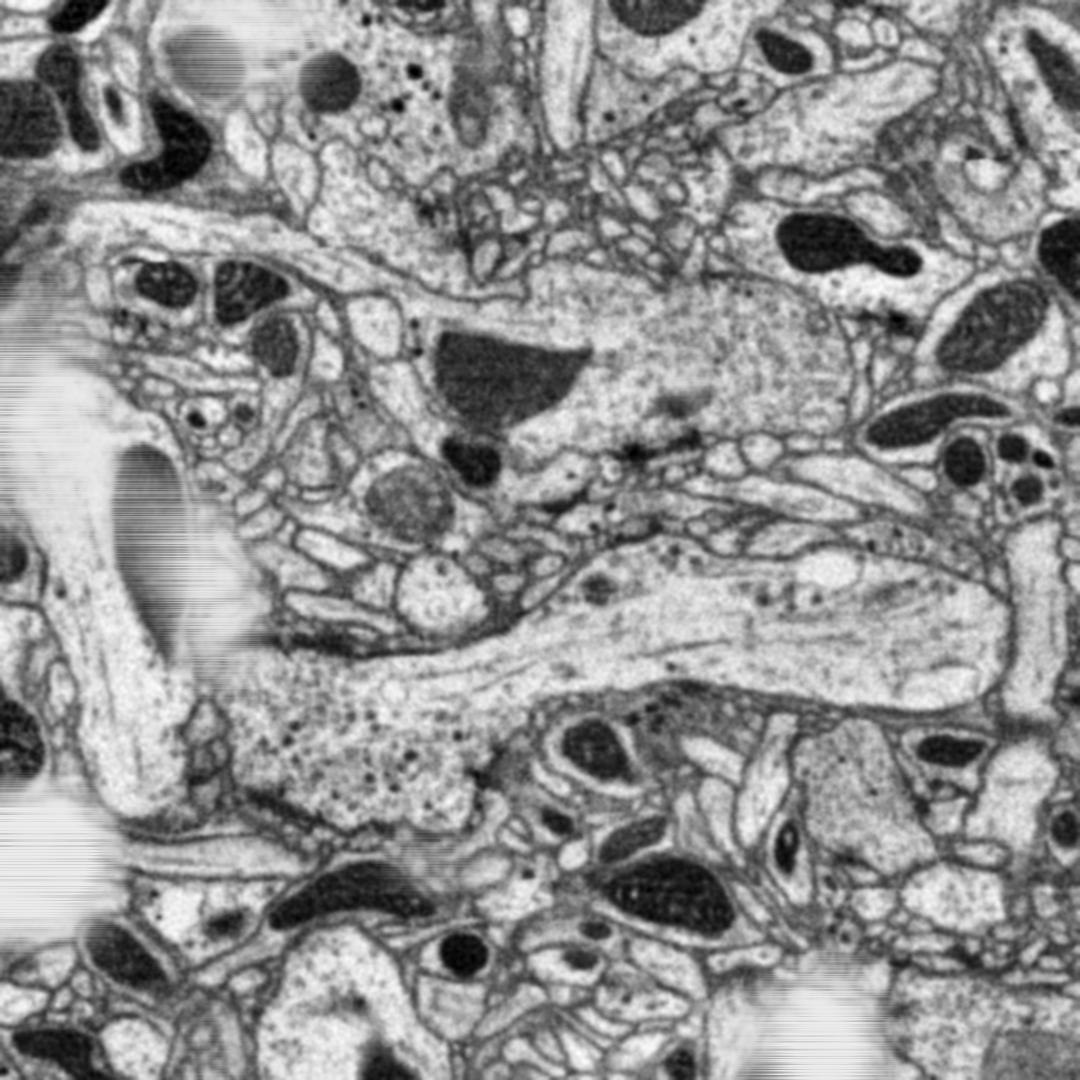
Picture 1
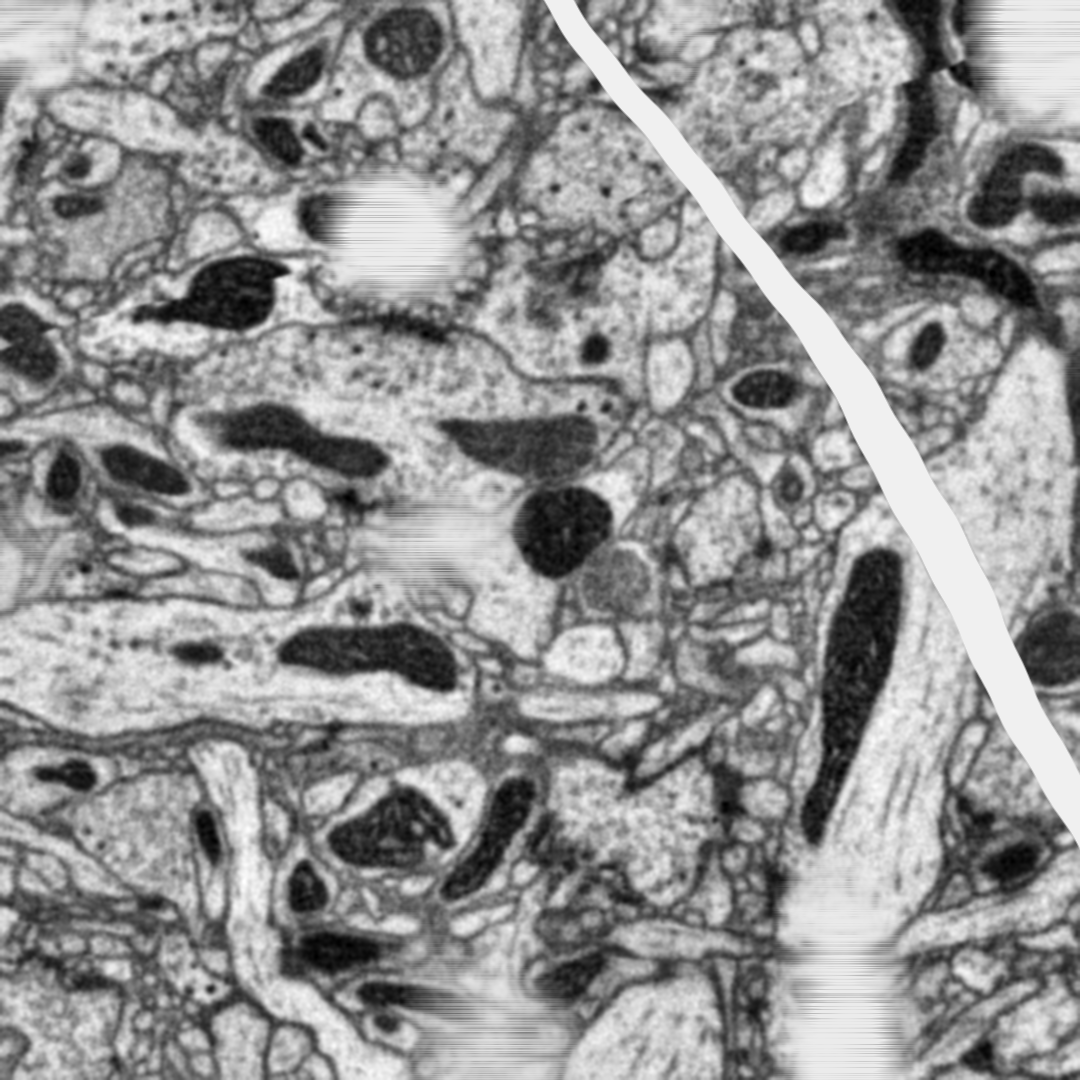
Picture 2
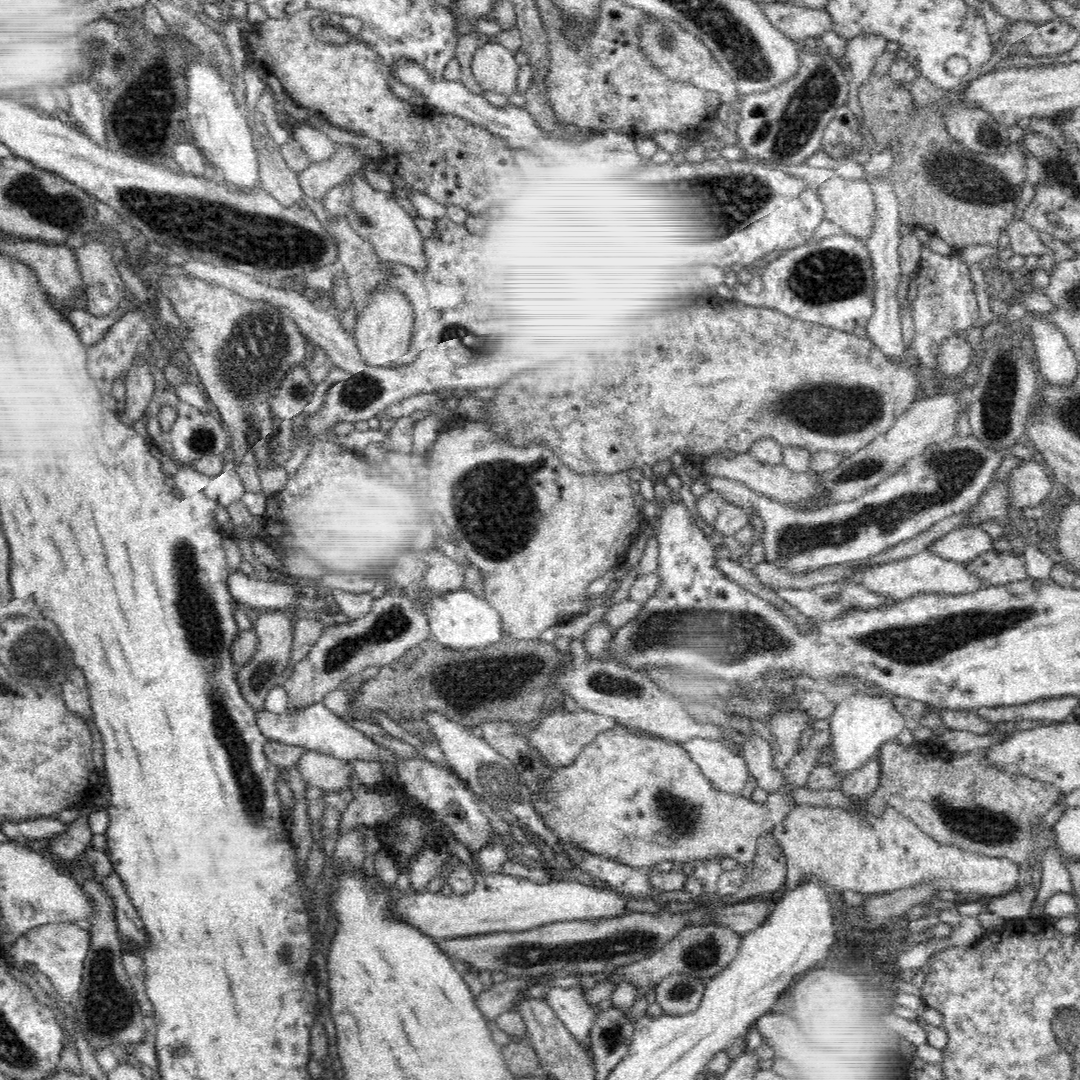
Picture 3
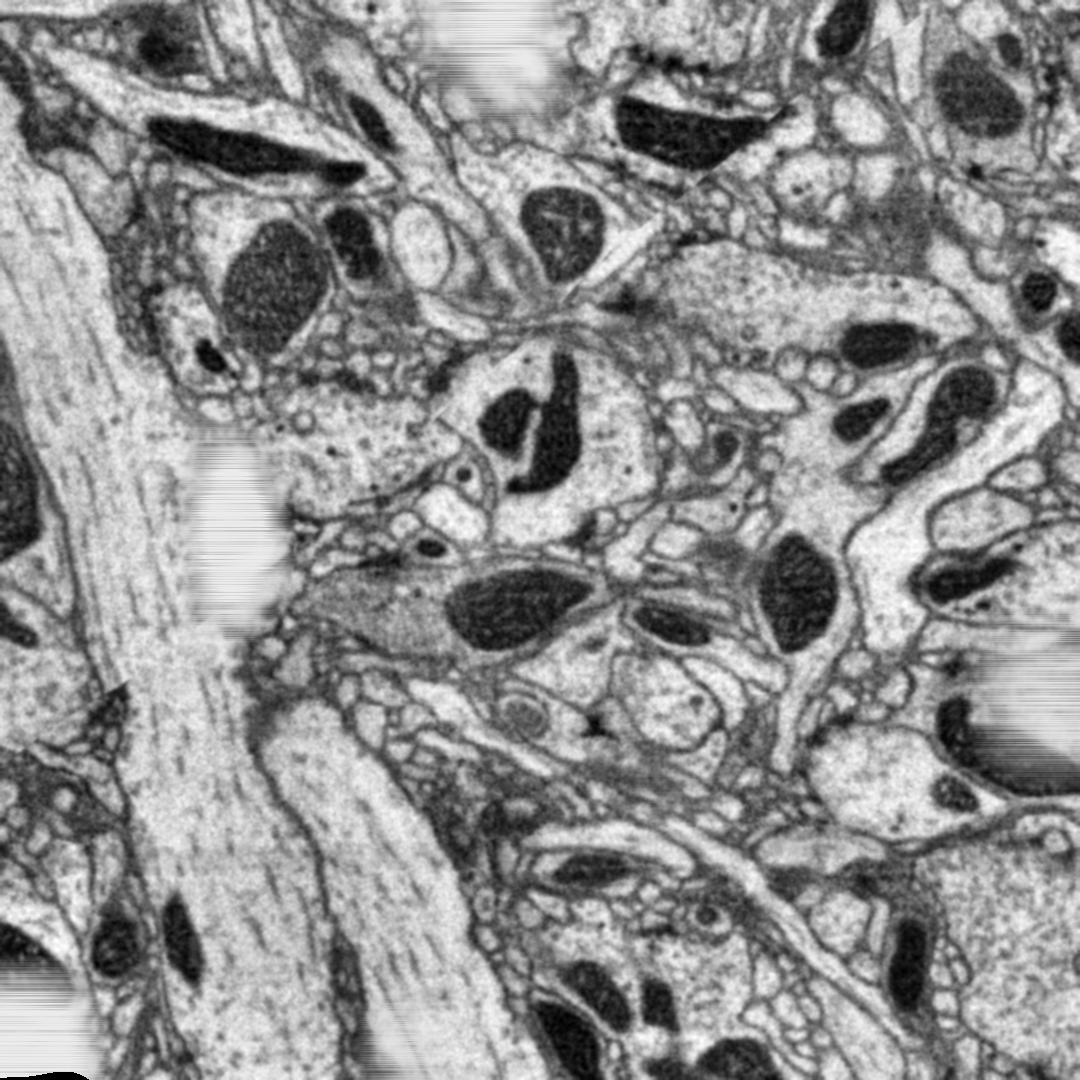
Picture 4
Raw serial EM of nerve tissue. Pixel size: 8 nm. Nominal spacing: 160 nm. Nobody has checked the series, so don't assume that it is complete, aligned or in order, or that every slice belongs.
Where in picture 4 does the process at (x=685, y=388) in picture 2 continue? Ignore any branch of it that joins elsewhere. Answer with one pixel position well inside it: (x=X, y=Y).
(x=420, y=241)

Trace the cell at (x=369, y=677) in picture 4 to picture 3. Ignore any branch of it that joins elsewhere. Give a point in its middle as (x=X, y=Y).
(x=332, y=774)

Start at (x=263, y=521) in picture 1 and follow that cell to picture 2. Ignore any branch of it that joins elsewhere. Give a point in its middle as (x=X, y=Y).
(x=757, y=610)

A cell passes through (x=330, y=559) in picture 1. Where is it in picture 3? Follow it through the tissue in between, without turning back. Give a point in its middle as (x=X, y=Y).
(x=252, y=591)

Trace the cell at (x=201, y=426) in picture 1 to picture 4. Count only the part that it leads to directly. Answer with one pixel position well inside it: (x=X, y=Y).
(x=218, y=411)

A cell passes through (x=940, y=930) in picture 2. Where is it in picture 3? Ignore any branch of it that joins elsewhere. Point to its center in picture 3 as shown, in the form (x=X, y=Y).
(x=31, y=892)

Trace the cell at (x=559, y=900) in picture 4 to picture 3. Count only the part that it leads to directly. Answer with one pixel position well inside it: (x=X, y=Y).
(x=570, y=1005)

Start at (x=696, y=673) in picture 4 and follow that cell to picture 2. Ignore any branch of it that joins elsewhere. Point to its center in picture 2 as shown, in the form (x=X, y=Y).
(x=327, y=795)

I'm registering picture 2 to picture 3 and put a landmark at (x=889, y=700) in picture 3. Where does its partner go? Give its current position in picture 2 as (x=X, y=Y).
(x=187, y=710)

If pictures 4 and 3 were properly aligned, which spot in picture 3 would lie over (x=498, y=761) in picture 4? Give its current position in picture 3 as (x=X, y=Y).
(x=479, y=833)

